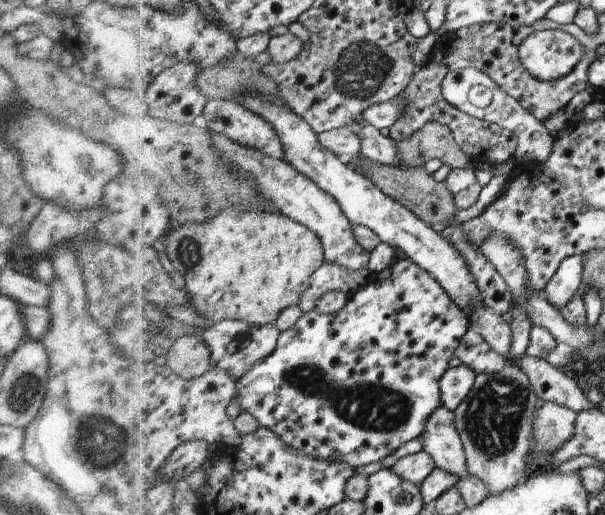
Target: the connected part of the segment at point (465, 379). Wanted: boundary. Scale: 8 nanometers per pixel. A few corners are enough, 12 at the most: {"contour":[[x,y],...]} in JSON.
{"contour":[[464,364],[441,380],[442,405],[455,412],[474,389],[477,372]]}

